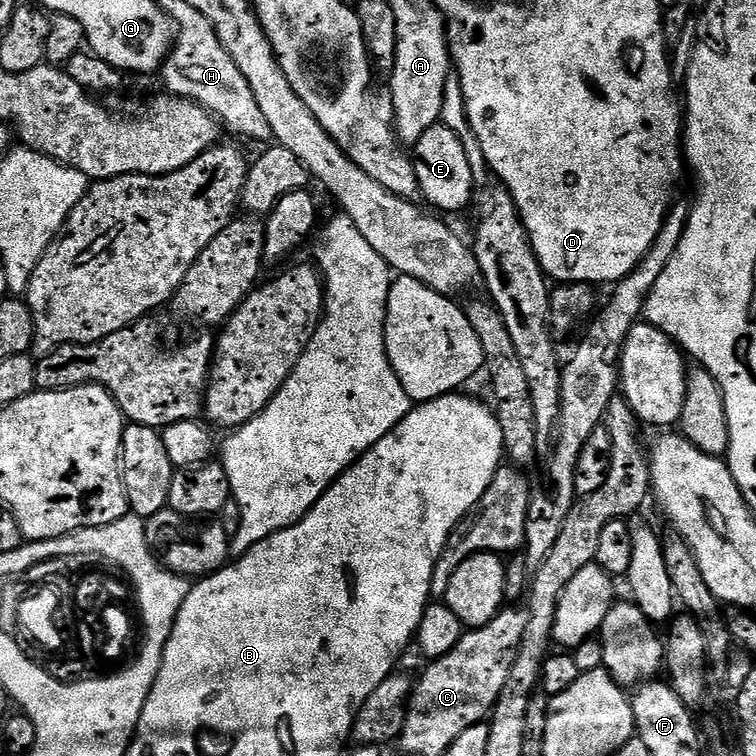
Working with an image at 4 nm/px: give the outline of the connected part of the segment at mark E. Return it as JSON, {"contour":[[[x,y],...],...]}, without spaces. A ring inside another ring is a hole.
{"contour":[[[437,122],[418,138],[412,156],[414,174],[418,178],[420,196],[428,199],[435,211],[460,212],[472,200],[474,181],[470,170],[470,158],[466,158],[466,146],[458,142],[458,134],[450,130],[443,122]]]}

